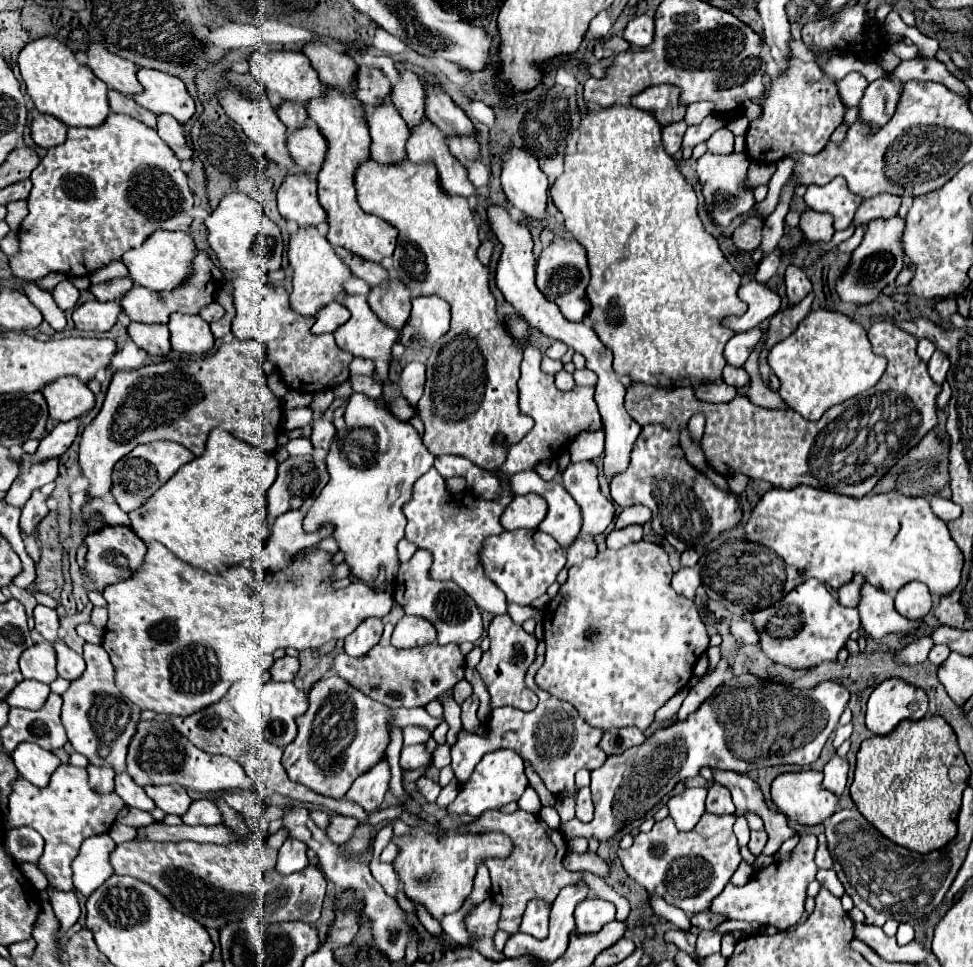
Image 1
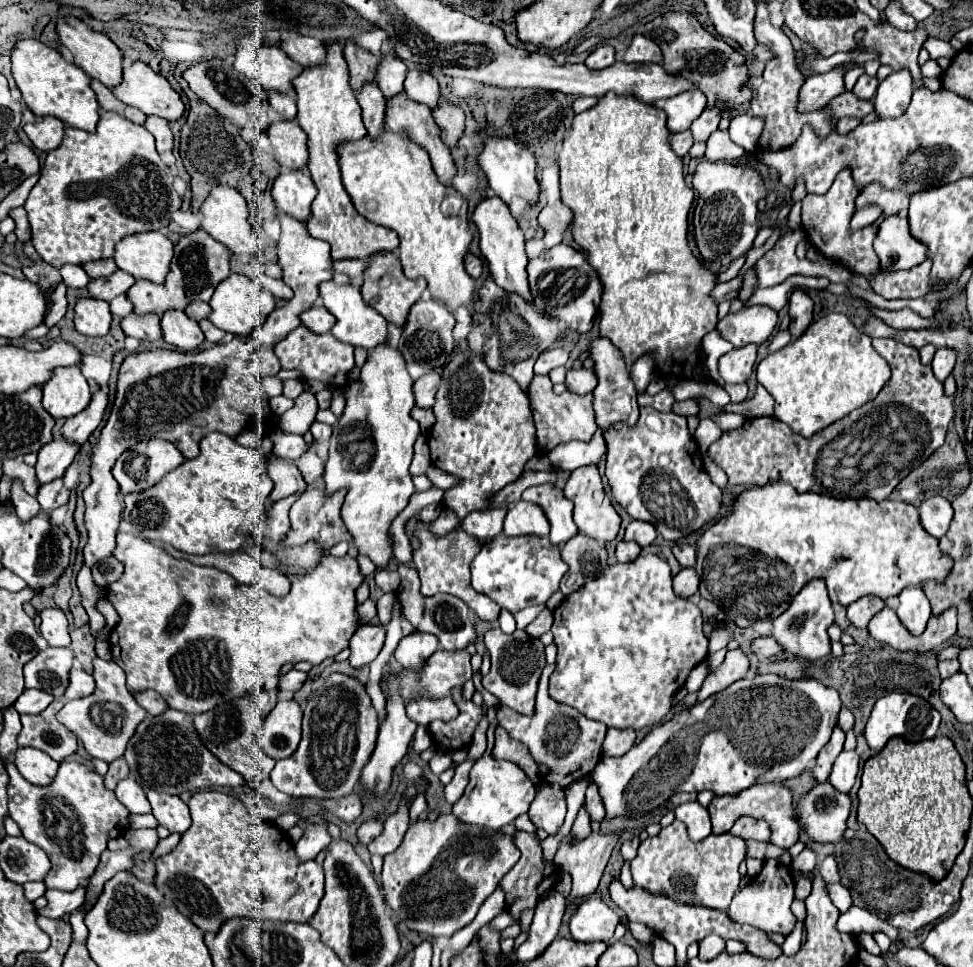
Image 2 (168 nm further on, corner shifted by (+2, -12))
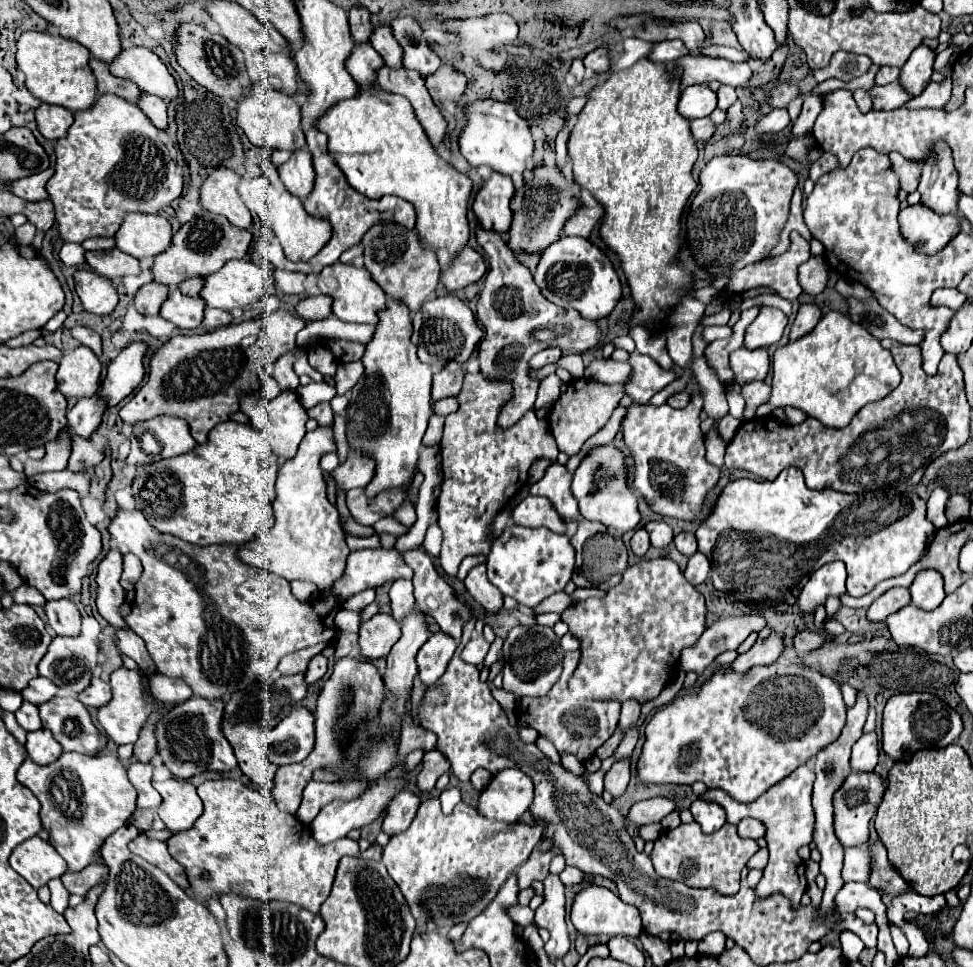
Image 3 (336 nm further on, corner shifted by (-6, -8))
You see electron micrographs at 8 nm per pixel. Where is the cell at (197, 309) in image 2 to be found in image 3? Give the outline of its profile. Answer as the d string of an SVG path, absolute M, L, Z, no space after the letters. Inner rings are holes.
M194 276L194 278L190 278L190 280L182 280L182 284L178 284L178 288L180 288L182 294L198 296L202 284L204 284L204 280L198 280L198 276Z

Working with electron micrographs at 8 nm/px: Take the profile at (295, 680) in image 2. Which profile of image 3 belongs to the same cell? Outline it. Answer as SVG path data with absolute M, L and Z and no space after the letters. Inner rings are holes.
M316 654L310 664L308 664L308 670L306 670L306 682L312 684L316 680L320 680L328 670L328 658L322 656L322 654Z

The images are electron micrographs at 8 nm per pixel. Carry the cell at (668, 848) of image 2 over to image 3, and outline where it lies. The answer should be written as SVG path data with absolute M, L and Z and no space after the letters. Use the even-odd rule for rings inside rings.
M698 822L680 824L674 830L666 830L654 842L654 850L650 854L654 862L654 870L658 876L684 882L692 888L714 888L720 894L732 896L740 888L740 872L750 860L750 856L758 850L754 840L740 838L736 826L724 824L714 834L704 834Z

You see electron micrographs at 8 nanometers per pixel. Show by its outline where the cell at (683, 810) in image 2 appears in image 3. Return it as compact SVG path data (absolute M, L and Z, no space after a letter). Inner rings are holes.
M696 800L690 806L690 812L694 814L694 820L702 826L702 832L706 832L706 834L714 834L726 824L726 812L716 802Z

